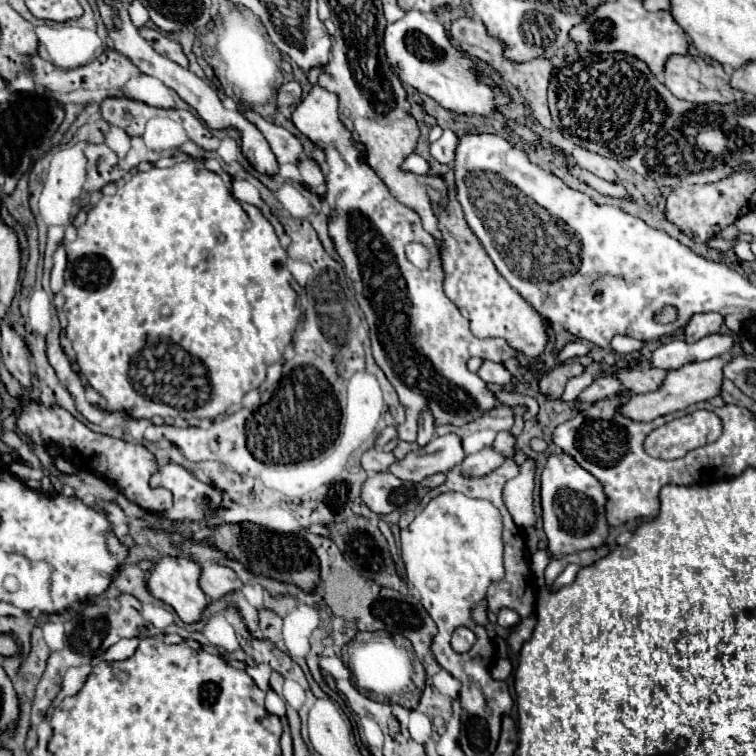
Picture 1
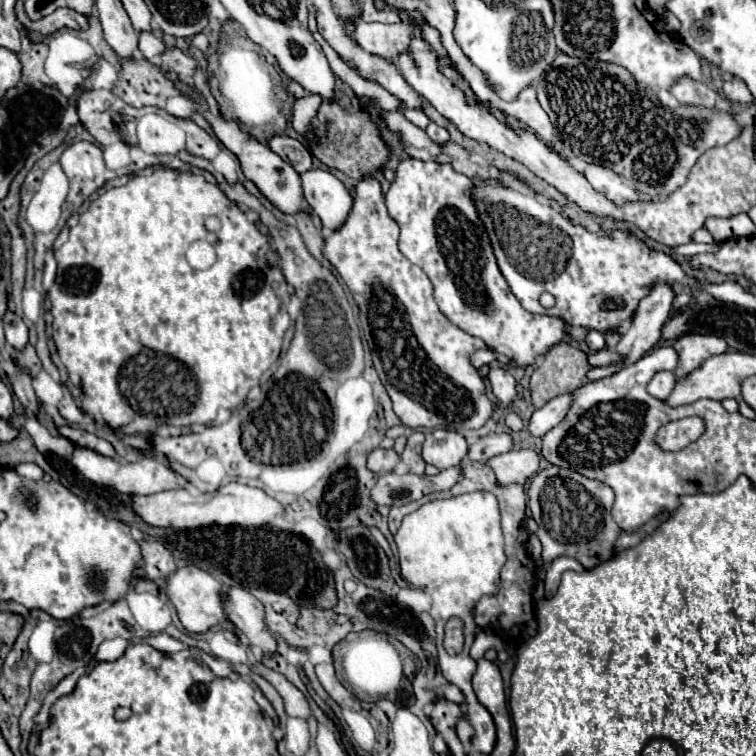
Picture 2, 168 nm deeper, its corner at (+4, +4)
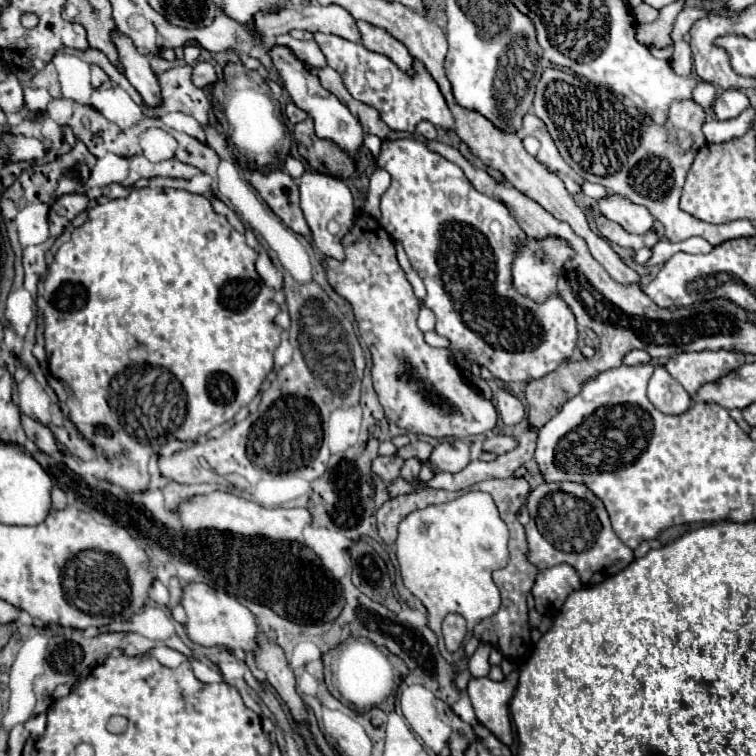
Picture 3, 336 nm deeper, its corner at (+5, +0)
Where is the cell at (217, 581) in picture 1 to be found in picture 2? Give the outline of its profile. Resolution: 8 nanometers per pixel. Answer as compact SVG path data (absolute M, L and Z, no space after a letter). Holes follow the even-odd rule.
M228 588L226 612L228 620L248 636L250 646L260 646L264 656L272 656L276 652L278 644L266 626L264 606L248 590Z

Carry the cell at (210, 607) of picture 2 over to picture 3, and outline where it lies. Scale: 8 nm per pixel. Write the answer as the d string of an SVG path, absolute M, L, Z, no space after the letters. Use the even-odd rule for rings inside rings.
M191 582L183 588L181 594L181 604L187 612L187 636L201 646L225 646L229 650L233 648L243 648L245 652L255 648L255 634L259 632L257 622L253 618L253 614L241 606L235 598L227 596L223 590L211 588L207 584L199 584L199 582Z

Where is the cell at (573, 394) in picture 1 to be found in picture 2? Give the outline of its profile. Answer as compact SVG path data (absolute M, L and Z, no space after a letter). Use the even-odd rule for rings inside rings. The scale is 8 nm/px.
M604 348L588 356L588 361L592 366L608 366L608 364L622 364L622 356L618 352L612 352Z

